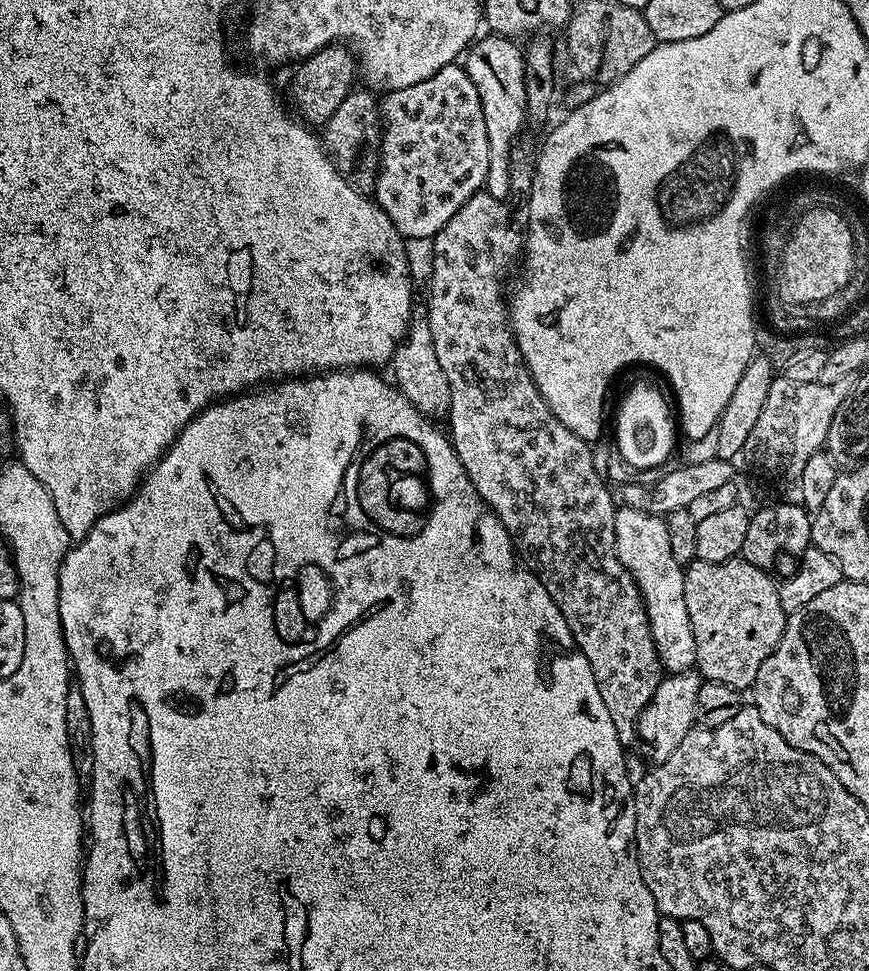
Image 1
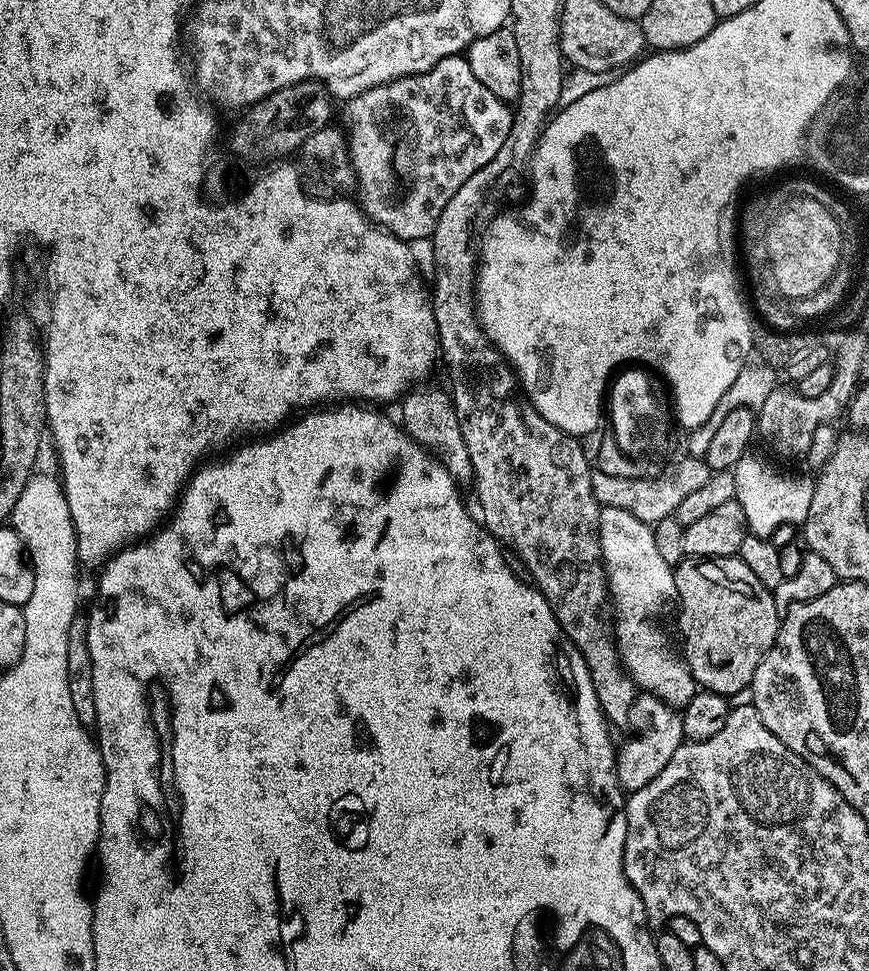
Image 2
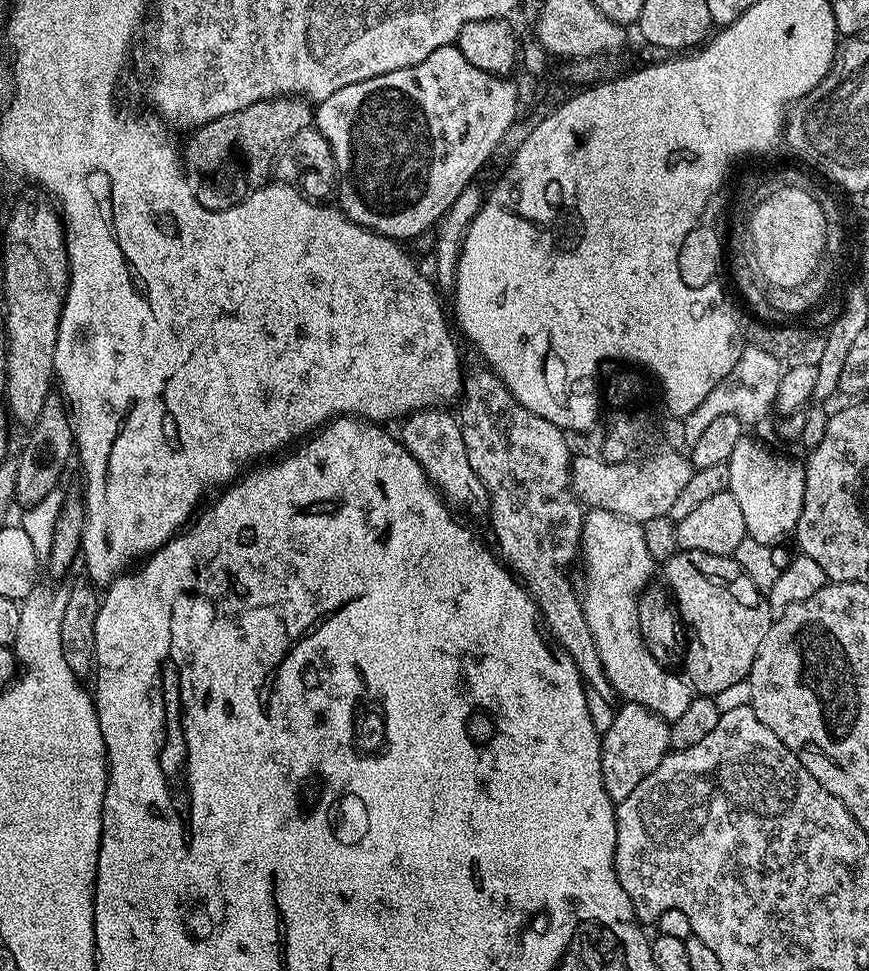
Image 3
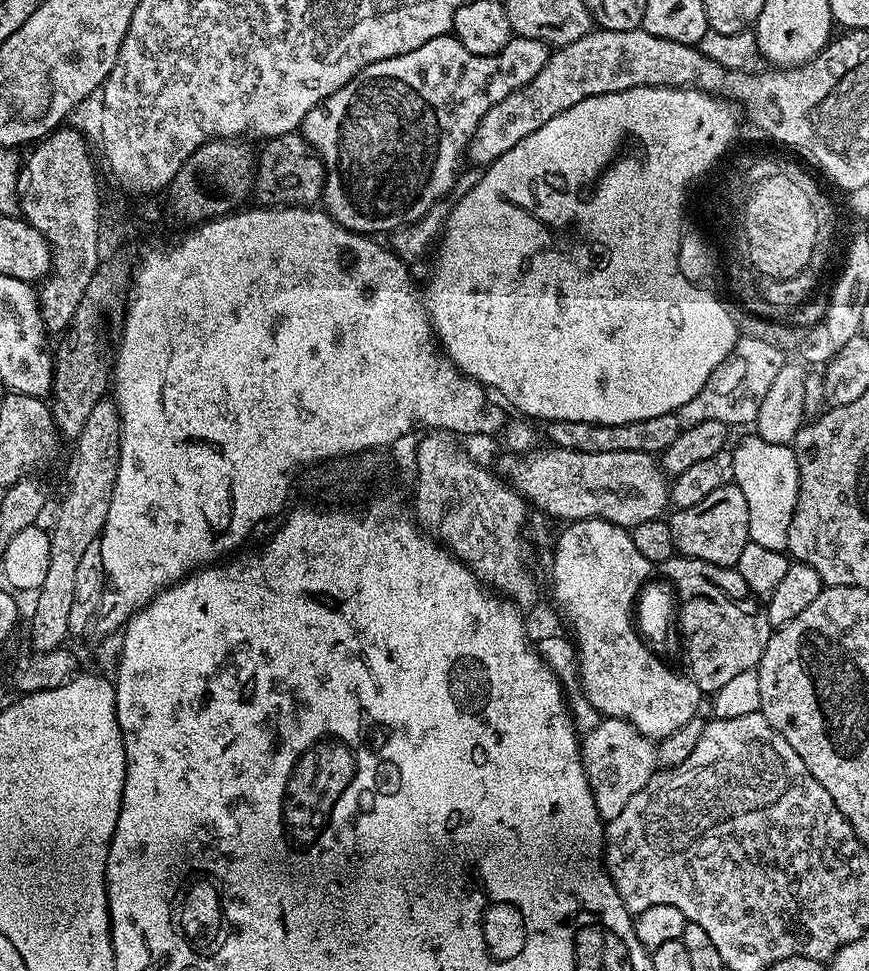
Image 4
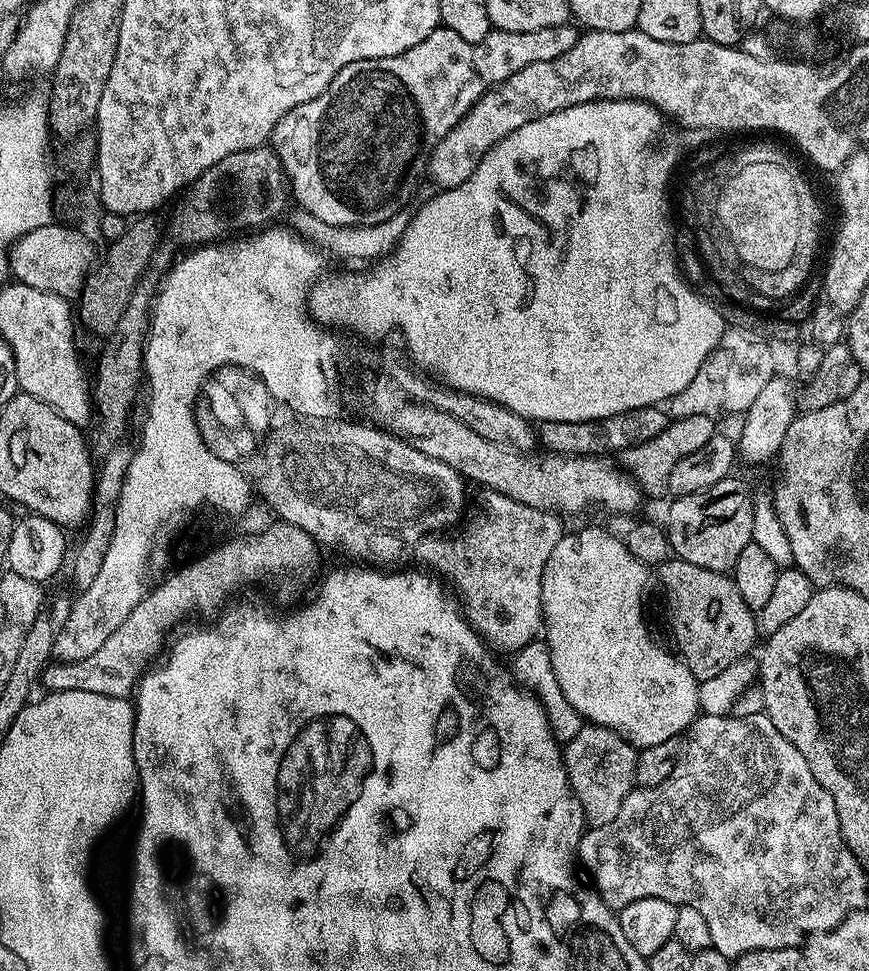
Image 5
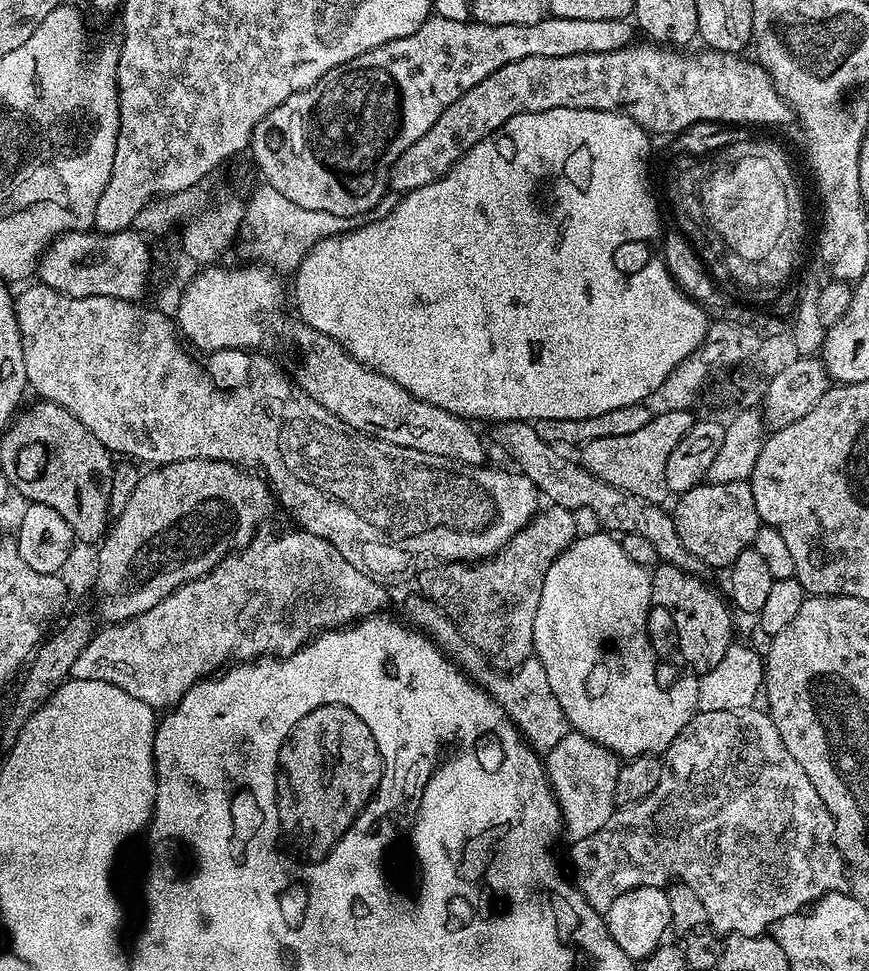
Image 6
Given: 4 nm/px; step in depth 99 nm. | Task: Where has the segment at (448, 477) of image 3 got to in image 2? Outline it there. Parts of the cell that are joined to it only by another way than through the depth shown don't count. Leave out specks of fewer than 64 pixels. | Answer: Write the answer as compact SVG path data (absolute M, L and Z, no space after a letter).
M418 386L409 387L407 391L403 393L402 399L399 401L399 404L401 403L400 404L401 417L399 416L399 419L402 421L402 427L404 431L407 432L408 435L411 436L413 440L417 440L419 444L423 444L425 448L431 450L434 453L436 459L439 460L441 464L443 464L446 471L449 474L451 474L451 476L454 477L459 483L462 484L464 484L464 482L469 483L472 480L472 467L470 466L470 454L466 450L466 442L462 438L462 426L458 426L458 414L456 413L456 411L454 410L454 406L452 405L451 395L449 395L449 393L445 391L445 389L443 392L443 390L440 388L414 388L414 387Z

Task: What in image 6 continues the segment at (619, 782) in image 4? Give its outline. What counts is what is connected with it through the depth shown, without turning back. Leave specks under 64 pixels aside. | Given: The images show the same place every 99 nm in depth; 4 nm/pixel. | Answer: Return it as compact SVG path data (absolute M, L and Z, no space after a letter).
M570 731L553 749L546 753L543 762L544 769L548 771L548 781L552 787L552 792L560 807L563 835L565 837L568 835L569 841L575 842L582 838L590 838L590 834L594 834L594 830L602 830L602 826L606 826L606 822L610 822L612 813L618 807L616 787L618 786L618 774L622 763L621 757L606 746L586 738L582 733Z

